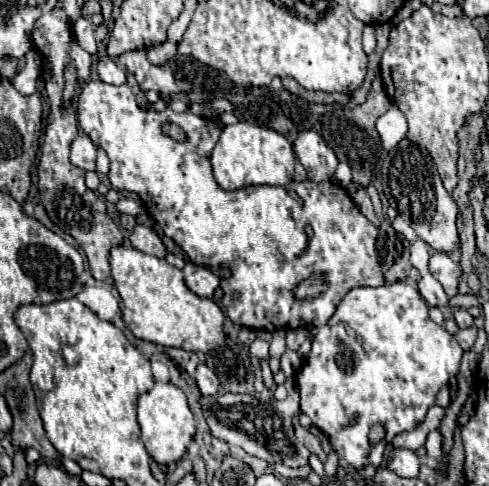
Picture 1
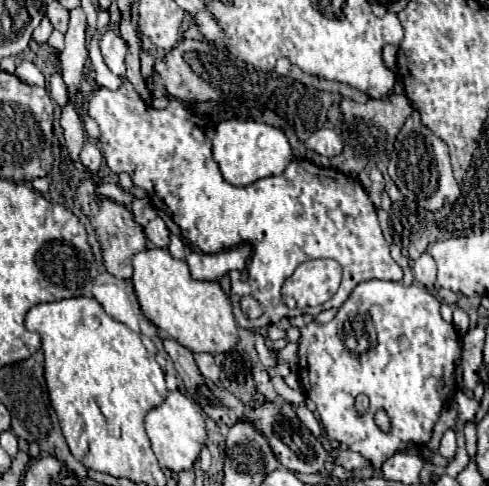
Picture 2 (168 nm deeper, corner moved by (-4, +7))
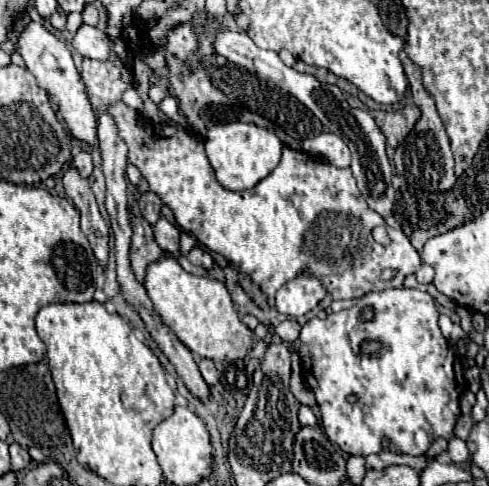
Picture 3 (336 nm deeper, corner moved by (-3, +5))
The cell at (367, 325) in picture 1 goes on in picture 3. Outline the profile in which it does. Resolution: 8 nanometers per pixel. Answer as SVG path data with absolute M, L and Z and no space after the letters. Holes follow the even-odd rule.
M387 289L387 291L373 291L373 293L367 293L363 297L357 299L357 303L351 307L351 309L345 309L341 313L333 313L333 315L327 315L325 319L311 319L307 321L303 327L301 327L301 335L299 339L293 343L295 351L303 357L305 363L309 363L307 371L305 371L305 381L309 385L309 389L313 391L315 399L317 399L317 405L321 409L321 427L325 431L325 435L329 437L331 443L339 445L345 453L349 455L371 455L371 453L379 453L381 451L381 437L387 437L389 439L389 449L393 453L403 453L403 455L425 455L429 445L439 439L439 437L445 437L447 441L453 439L453 425L455 425L455 419L459 417L459 389L457 389L457 355L453 351L453 347L449 345L449 341L443 337L443 333L439 331L439 325L437 325L437 319L439 319L439 309L433 301L433 297L425 291L419 291L419 289ZM347 395L359 395L357 403L349 403L347 401Z

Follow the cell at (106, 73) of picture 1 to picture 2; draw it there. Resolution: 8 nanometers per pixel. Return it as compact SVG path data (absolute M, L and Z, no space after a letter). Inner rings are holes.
M106 31L102 37L100 37L100 53L104 57L104 63L108 65L108 69L114 73L114 75L124 75L126 67L124 67L124 57L128 53L128 45L126 41L114 33L114 31Z

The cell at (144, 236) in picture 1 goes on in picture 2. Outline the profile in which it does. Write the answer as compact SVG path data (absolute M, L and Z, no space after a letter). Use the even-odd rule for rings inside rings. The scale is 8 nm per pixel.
M156 217L156 219L152 219L148 225L146 225L146 235L148 235L148 241L154 245L154 247L168 247L170 245L170 231L168 231L168 227L166 227L166 223L160 219L160 217Z

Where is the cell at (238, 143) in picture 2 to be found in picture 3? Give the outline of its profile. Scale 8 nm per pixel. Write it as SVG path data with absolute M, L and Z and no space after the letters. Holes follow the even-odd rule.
M223 123L211 127L205 135L205 151L215 171L215 177L229 191L245 191L265 179L281 161L281 149L283 143L273 131L257 127L253 123Z

